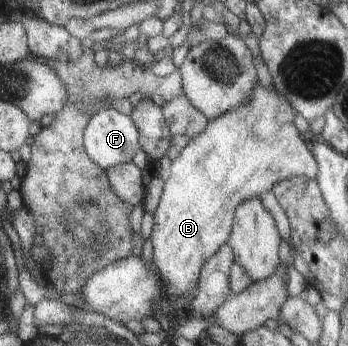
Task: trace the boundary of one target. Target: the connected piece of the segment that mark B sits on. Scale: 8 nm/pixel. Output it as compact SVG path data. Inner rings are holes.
M258 83L254 89L252 89L250 98L248 102L245 102L245 105L239 106L238 108L232 109L230 112L212 119L203 132L190 139L184 147L179 148L178 155L176 155L176 158L171 161L170 167L168 167L166 172L167 176L163 178L161 195L152 213L154 225L152 225L152 231L150 231L150 236L148 237L148 241L150 241L150 245L152 246L152 261L150 264L153 269L156 269L156 273L163 279L164 283L166 283L168 298L176 300L177 298L186 298L187 296L193 295L198 285L200 269L203 268L203 265L208 259L227 241L233 223L234 211L238 205L242 204L242 201L258 198L259 195L268 192L272 188L272 185L275 185L278 181L284 180L289 176L303 176L308 180L313 180L315 178L317 167L311 152L307 149L307 139L304 135L298 133L292 123L295 114L292 107L283 98L280 98L279 94L273 91L272 86L271 88L263 88Z

